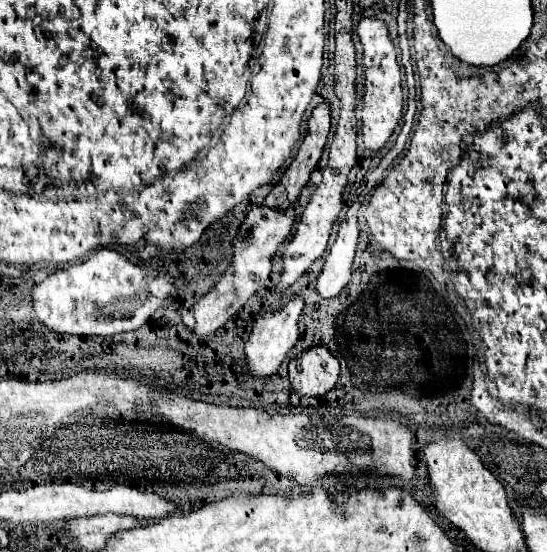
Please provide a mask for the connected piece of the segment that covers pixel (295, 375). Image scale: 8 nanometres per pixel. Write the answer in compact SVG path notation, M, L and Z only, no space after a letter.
M311 347L301 357L289 361L291 389L295 389L301 395L307 395L307 397L325 397L325 393L329 393L335 387L337 379L339 379L339 361L325 347Z

